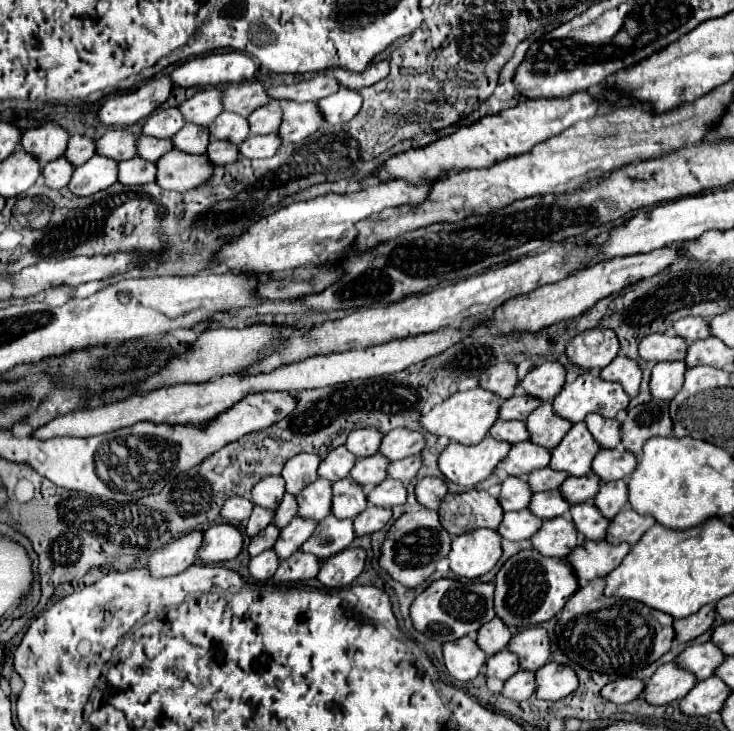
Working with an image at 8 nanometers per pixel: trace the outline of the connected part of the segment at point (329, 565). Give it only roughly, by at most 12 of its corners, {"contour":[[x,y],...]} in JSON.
{"contour":[[364,548],[324,560],[316,578],[346,588],[364,570]]}

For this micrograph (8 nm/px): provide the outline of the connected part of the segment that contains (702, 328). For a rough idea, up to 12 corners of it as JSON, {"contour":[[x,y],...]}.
{"contour":[[688,316],[674,324],[686,342],[710,336],[708,322]]}

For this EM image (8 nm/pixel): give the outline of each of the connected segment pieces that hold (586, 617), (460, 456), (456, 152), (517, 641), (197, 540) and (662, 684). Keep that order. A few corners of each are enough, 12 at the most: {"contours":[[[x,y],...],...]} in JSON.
{"contours":[[[604,580],[558,614],[556,644],[630,676],[670,650],[670,616],[608,600]],[[490,436],[450,442],[438,468],[454,484],[476,486],[508,454]],[[588,90],[530,98],[394,154],[380,180],[490,168],[594,118]],[[544,628],[520,630],[506,646],[520,668],[536,672],[550,660]],[[194,530],[148,558],[156,578],[184,572],[202,544]],[[674,662],[660,666],[642,698],[666,706],[690,692],[696,678]]]}

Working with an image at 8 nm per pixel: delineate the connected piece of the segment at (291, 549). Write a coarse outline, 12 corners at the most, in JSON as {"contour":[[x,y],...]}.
{"contour":[[292,518],[272,546],[278,560],[292,556],[316,522]]}

